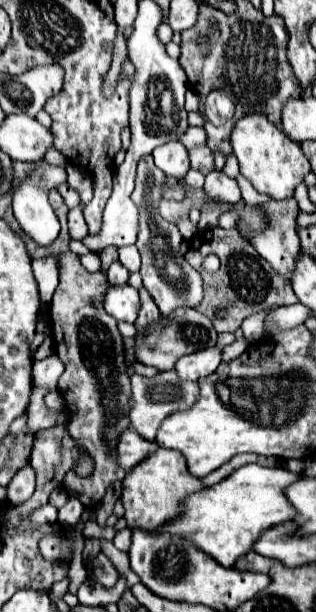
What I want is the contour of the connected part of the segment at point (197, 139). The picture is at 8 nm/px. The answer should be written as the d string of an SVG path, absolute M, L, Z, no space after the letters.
M190 126L188 132L184 132L184 136L180 136L180 142L186 146L186 148L192 148L192 144L204 144L206 142L206 132L202 128L194 128Z

